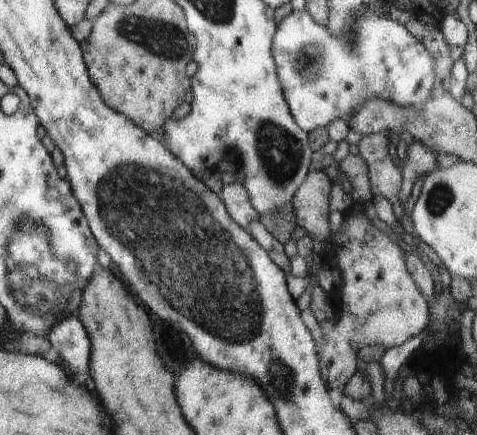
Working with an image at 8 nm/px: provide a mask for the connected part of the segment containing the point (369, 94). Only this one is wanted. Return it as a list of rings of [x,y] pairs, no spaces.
[[[293,10],[277,24],[272,40],[272,58],[276,64],[278,82],[296,124],[305,132],[327,127],[334,118],[348,122],[366,100],[378,96],[398,106],[420,108],[433,94],[435,76],[434,58],[422,43],[414,38],[404,25],[379,12],[358,14],[352,30],[344,36],[334,36],[326,26],[320,26],[306,10]]]

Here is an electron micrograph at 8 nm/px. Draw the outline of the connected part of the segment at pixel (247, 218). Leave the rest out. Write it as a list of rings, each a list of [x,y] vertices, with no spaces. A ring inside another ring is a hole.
[[[224,184],[220,190],[220,198],[238,226],[247,229],[252,220],[258,219],[259,214],[250,204],[249,194],[242,184]]]

